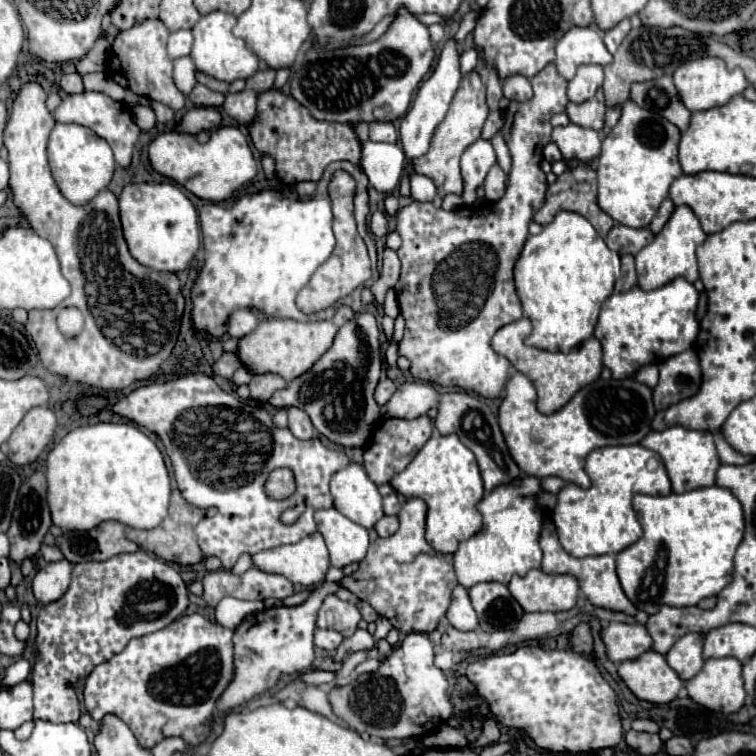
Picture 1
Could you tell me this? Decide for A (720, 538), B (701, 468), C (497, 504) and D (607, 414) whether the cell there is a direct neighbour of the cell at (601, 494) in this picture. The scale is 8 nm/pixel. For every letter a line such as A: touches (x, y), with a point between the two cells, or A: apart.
A: touches (636, 515)
B: touches (662, 462)
C: touches (555, 506)
D: touches (586, 457)

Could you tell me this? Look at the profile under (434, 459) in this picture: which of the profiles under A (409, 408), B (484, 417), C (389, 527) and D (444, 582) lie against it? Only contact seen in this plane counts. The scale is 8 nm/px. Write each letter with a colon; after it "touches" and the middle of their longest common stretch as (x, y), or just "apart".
A: apart
B: touches (472, 454)
C: apart
D: touches (425, 525)

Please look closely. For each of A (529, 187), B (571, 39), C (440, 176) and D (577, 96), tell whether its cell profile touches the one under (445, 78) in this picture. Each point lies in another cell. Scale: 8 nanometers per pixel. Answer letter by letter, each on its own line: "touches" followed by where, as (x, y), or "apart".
A: apart
B: apart
C: touches (440, 123)
D: apart

